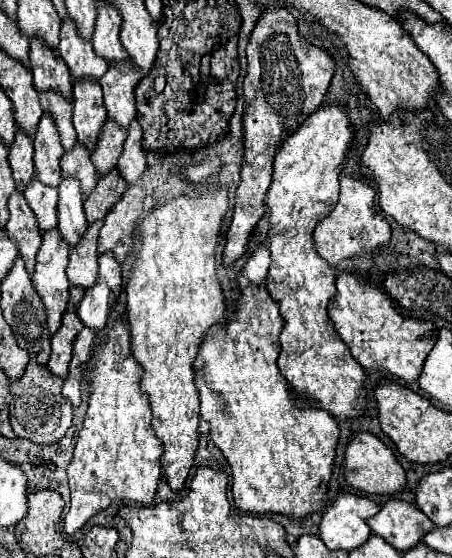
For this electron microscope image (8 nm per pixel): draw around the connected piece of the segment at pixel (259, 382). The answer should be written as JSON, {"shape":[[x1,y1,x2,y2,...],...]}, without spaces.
{"shape":[[263,245,251,255,239,273,237,281,241,287,241,299,235,303,235,313,227,313,227,325,213,327,207,341,201,345,195,361,195,385,201,395,201,419,209,423,211,439,225,455,231,469,235,507,245,513,279,513,291,519,303,519,327,505,327,483,333,475,339,427,337,421,323,409,295,407,291,395,293,391,277,369,277,357,281,349,279,333,285,321,279,313,279,305,265,287,269,263,269,249]]}

